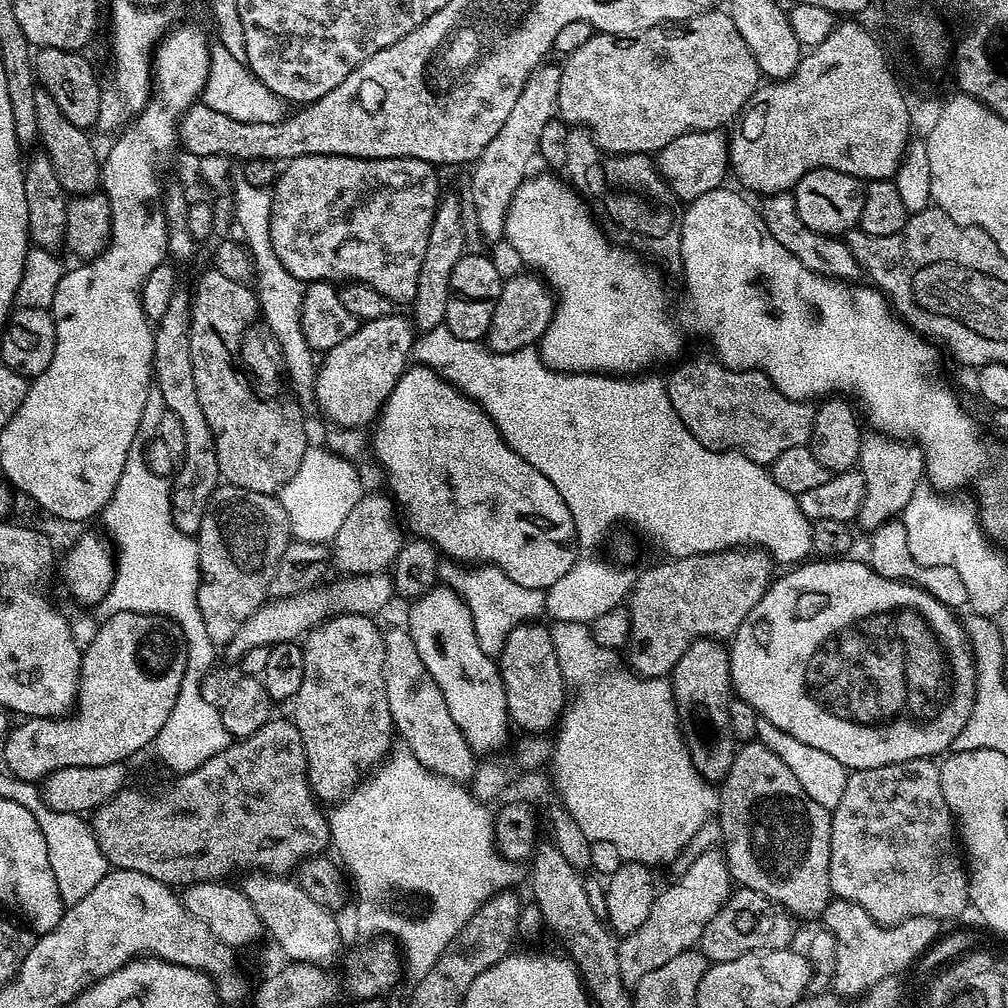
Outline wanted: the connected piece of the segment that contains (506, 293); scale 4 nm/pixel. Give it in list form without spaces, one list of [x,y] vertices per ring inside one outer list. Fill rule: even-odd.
[[[524,275],[528,276],[512,276],[509,280],[507,277],[501,283],[486,337],[486,347],[491,352],[511,353],[539,345],[556,313],[558,300],[552,289],[539,276]]]

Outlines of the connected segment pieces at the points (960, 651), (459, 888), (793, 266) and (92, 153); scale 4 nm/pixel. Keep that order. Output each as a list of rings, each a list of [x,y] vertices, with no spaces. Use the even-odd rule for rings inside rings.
[[[817,559],[815,562],[804,562],[785,571],[788,572],[785,576],[777,575],[773,579],[762,594],[758,606],[754,606],[750,614],[746,614],[742,626],[738,626],[736,635],[730,641],[732,687],[735,695],[749,704],[760,719],[770,721],[778,726],[778,730],[786,730],[786,734],[794,734],[798,742],[806,742],[806,746],[814,746],[814,750],[823,750],[838,758],[838,762],[842,762],[842,766],[849,770],[890,766],[914,758],[943,757],[951,749],[954,738],[958,738],[962,726],[966,726],[970,710],[974,710],[976,662],[970,651],[968,633],[953,609],[943,605],[923,589],[913,583],[884,578],[863,559],[852,559]]]
[[[407,750],[393,751],[373,771],[364,777],[330,812],[330,844],[336,847],[346,867],[356,879],[360,895],[360,917],[356,928],[364,938],[391,938],[406,961],[406,976],[412,982],[426,978],[430,966],[450,946],[454,934],[470,922],[470,918],[495,892],[515,889],[520,880],[521,865],[508,860],[496,850],[494,812],[487,804],[472,797],[467,787],[430,771]],[[401,888],[404,892],[421,892],[432,909],[425,920],[395,920],[388,908],[376,909],[376,903],[387,892]]]
[[[728,186],[710,190],[710,194],[691,201],[680,220],[684,284],[692,299],[692,312],[712,343],[715,359],[727,368],[765,372],[772,385],[791,400],[816,402],[852,392],[851,399],[875,431],[914,442],[924,451],[924,471],[930,485],[956,484],[980,466],[990,465],[992,452],[980,437],[975,418],[946,385],[932,380],[936,372],[937,345],[901,320],[879,288],[856,288],[860,286],[819,276],[802,266],[802,262],[766,230],[766,222],[754,204],[752,208],[751,202],[736,192],[731,192]]]
[[[37,87],[34,94],[34,114],[38,117],[38,141],[43,155],[52,159],[54,174],[58,176],[58,182],[64,187],[65,193],[69,197],[85,196],[97,191],[102,184],[102,164],[96,160],[96,148],[92,145],[92,140],[88,137],[89,133],[83,128],[74,126],[66,114],[54,103],[54,98],[46,94],[46,90]]]

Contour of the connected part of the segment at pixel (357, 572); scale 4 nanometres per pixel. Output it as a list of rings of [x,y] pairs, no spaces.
[[[361,495],[354,510],[346,514],[346,522],[342,522],[338,534],[334,534],[330,542],[331,567],[336,567],[338,571],[345,572],[345,577],[351,578],[369,576],[372,572],[384,572],[392,565],[406,536],[398,520],[396,525],[396,520],[392,517],[393,505],[389,504],[380,496]]]

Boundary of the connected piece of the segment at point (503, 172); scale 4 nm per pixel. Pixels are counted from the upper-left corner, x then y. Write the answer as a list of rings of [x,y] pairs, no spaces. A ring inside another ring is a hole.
[[[552,62],[540,65],[531,75],[528,76],[526,86],[519,94],[518,99],[514,102],[513,109],[510,110],[509,117],[502,124],[502,128],[495,136],[495,140],[491,141],[486,149],[483,150],[478,160],[475,161],[471,169],[472,178],[470,180],[470,203],[475,208],[475,225],[479,235],[484,236],[488,240],[500,240],[504,235],[505,216],[508,213],[510,202],[513,195],[517,192],[518,186],[525,180],[529,173],[528,166],[533,158],[537,155],[540,142],[540,135],[544,129],[544,125],[548,124],[551,118],[557,115],[557,96],[558,86],[561,84],[561,67],[552,65]]]

